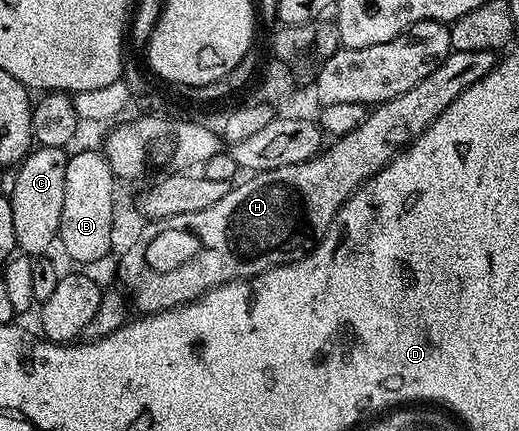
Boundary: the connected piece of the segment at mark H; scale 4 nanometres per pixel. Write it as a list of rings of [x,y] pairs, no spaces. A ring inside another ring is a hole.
[[[452,50],[451,55],[444,60],[437,68],[433,68],[433,72],[429,72],[429,76],[425,76],[425,80],[421,80],[421,84],[413,84],[413,88],[409,88],[409,92],[401,92],[401,96],[393,96],[393,100],[388,102],[380,102],[368,113],[367,119],[361,124],[361,128],[357,128],[353,132],[349,132],[349,136],[341,136],[334,139],[322,152],[310,158],[307,162],[301,164],[289,164],[285,168],[277,168],[276,170],[264,170],[262,172],[252,173],[247,176],[243,183],[232,185],[228,189],[225,196],[221,196],[221,200],[217,200],[217,204],[213,204],[210,208],[205,208],[201,212],[185,212],[181,216],[173,216],[172,218],[156,218],[146,223],[147,227],[140,232],[135,238],[135,243],[128,248],[123,254],[123,259],[119,262],[119,278],[124,282],[126,293],[129,295],[129,302],[132,307],[135,306],[140,315],[156,314],[162,310],[168,310],[174,306],[185,306],[194,298],[201,297],[202,294],[212,290],[215,286],[220,286],[226,282],[238,282],[240,278],[252,278],[258,274],[263,274],[266,270],[271,270],[275,266],[284,266],[287,262],[296,262],[304,258],[306,254],[317,248],[319,241],[325,236],[325,232],[329,232],[329,224],[333,224],[333,220],[337,216],[337,212],[345,203],[350,194],[355,193],[367,179],[371,178],[377,172],[381,172],[387,165],[395,159],[395,155],[403,149],[404,146],[411,145],[415,139],[423,135],[429,128],[429,124],[433,124],[433,120],[437,120],[437,116],[441,112],[445,112],[445,108],[449,108],[449,104],[453,104],[453,100],[457,100],[457,96],[461,96],[461,92],[465,92],[465,88],[469,88],[473,84],[477,84],[477,80],[481,80],[481,76],[485,76],[495,67],[497,61],[496,51],[489,52],[461,52],[460,50]]]

